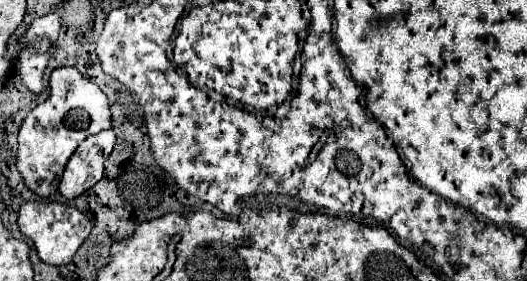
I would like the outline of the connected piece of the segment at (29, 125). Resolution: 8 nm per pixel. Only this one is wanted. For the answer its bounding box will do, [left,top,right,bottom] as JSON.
[16,67,110,197]

